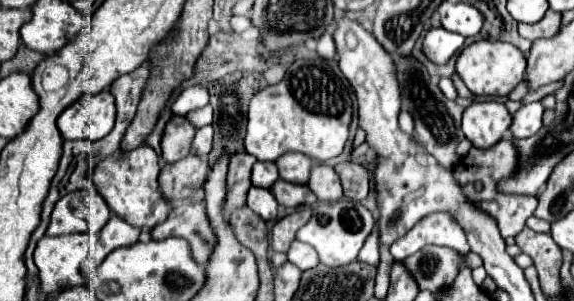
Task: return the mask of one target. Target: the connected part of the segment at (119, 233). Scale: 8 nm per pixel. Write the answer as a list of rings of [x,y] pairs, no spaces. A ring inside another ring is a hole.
[[[113,215],[99,233],[99,243],[95,247],[95,257],[93,257],[95,263],[99,265],[111,251],[115,251],[119,247],[129,247],[129,245],[137,243],[139,233],[141,233],[141,229],[131,227],[129,223],[121,221],[121,217]]]

